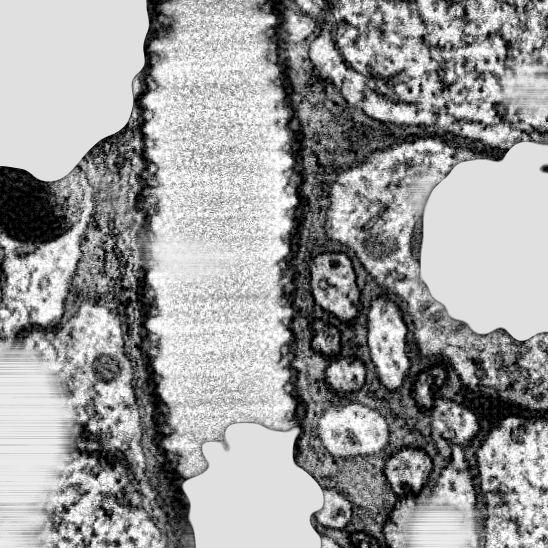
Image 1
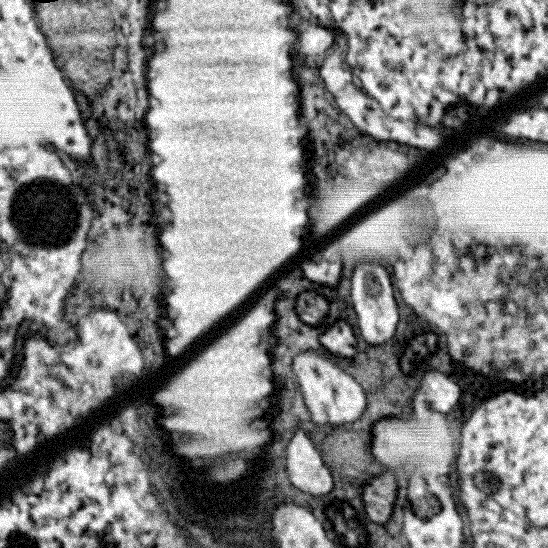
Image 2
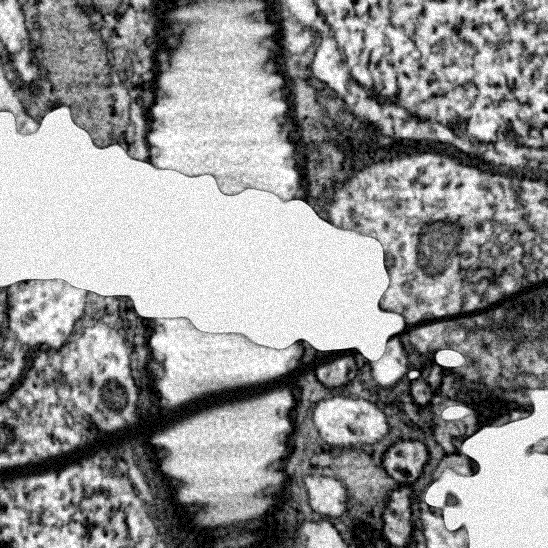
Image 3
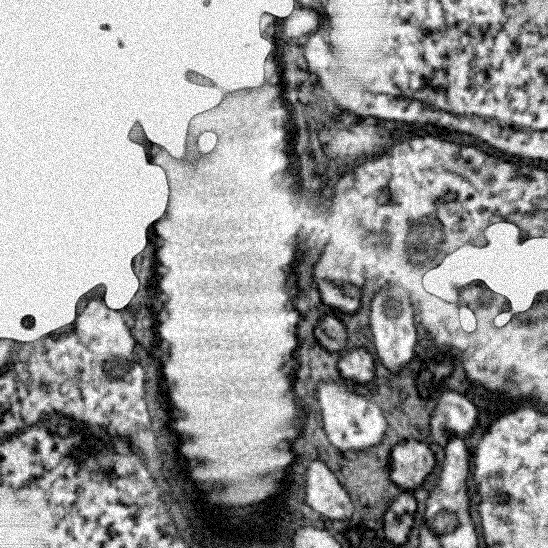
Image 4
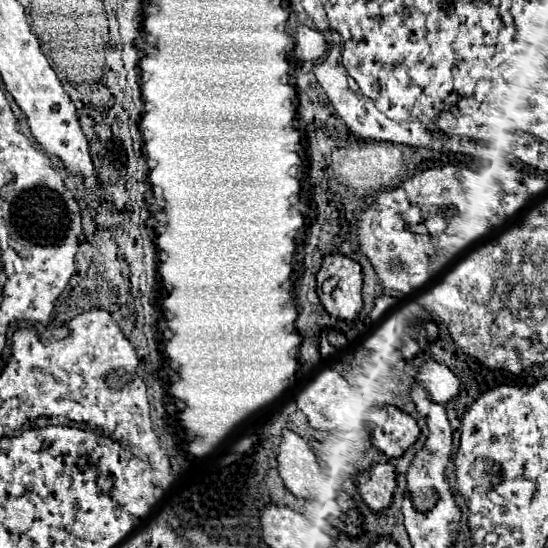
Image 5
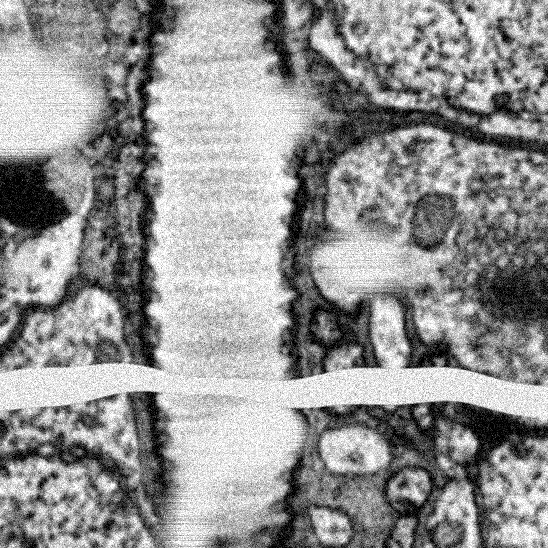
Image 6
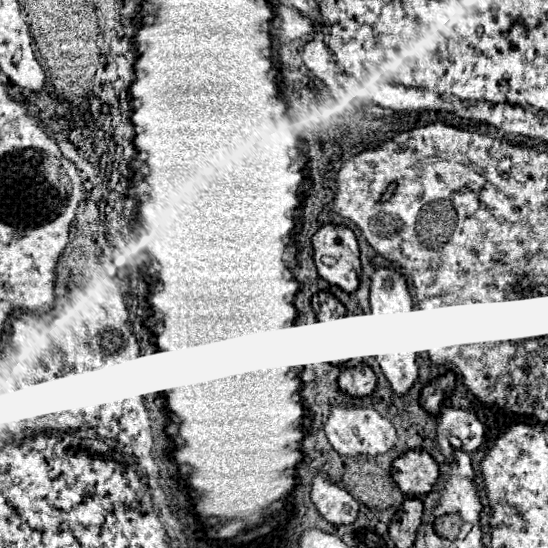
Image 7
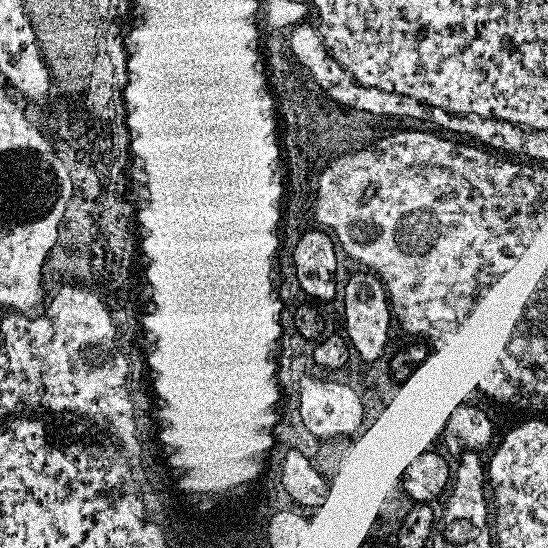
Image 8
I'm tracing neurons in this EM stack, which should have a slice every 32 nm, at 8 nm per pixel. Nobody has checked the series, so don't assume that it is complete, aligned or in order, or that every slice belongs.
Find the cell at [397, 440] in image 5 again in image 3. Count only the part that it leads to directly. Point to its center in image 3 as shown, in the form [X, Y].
[404, 461]

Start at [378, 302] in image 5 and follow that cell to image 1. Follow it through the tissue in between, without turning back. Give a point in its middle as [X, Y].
[387, 330]

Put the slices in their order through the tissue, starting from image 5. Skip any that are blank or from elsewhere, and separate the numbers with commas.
5, 2, 4, 8, 7, 1, 6, 3

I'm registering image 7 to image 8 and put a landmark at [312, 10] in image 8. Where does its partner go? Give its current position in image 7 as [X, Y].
[324, 25]

